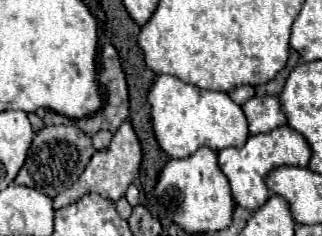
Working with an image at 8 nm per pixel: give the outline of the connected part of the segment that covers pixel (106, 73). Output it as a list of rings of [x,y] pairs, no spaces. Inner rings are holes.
[[[106,43],[102,47],[102,69],[100,69],[100,83],[106,91],[104,97],[104,107],[84,119],[70,119],[64,115],[48,115],[44,117],[46,125],[68,125],[72,123],[74,127],[80,127],[86,135],[94,135],[100,129],[116,131],[126,119],[128,119],[128,87],[126,87],[126,77],[120,65],[118,51],[114,49],[112,43]]]

